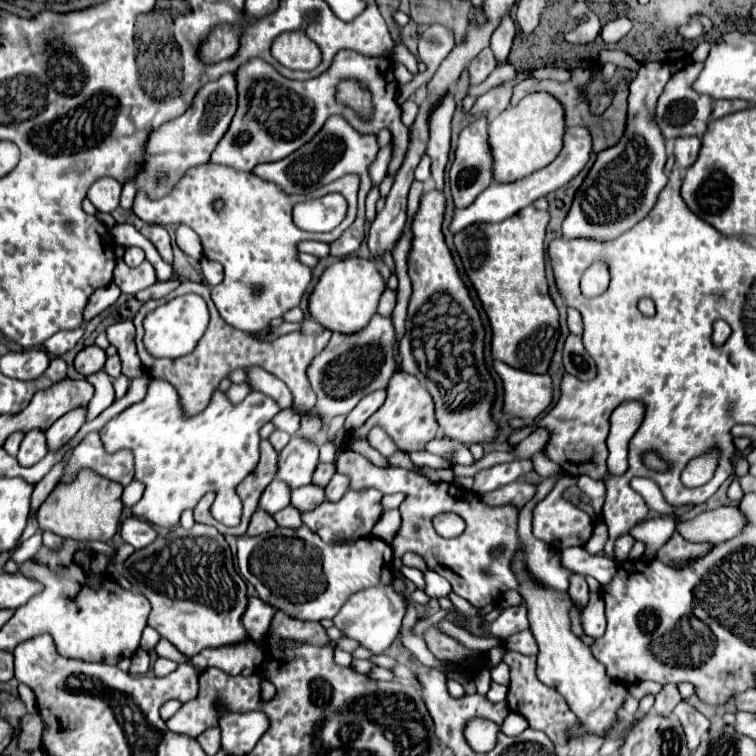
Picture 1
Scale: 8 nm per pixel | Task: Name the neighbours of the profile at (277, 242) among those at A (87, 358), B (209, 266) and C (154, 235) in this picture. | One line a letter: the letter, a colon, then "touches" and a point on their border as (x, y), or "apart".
A: apart
B: touches (222, 267)
C: touches (156, 224)

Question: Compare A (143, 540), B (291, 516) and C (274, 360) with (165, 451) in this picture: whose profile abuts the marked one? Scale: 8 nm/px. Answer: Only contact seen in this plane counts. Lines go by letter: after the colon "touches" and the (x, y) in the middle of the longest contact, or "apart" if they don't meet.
A: touches (145, 521)
B: apart
C: touches (180, 396)

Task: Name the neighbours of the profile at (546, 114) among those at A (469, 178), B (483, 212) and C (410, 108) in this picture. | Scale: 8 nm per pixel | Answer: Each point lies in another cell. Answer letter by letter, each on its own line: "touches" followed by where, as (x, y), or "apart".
A: touches (490, 150)
B: touches (540, 168)
C: apart

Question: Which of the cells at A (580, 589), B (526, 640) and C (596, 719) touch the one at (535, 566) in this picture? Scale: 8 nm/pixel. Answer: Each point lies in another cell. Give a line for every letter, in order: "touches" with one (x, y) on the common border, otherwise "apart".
A: touches (569, 581)
B: apart
C: touches (533, 574)

